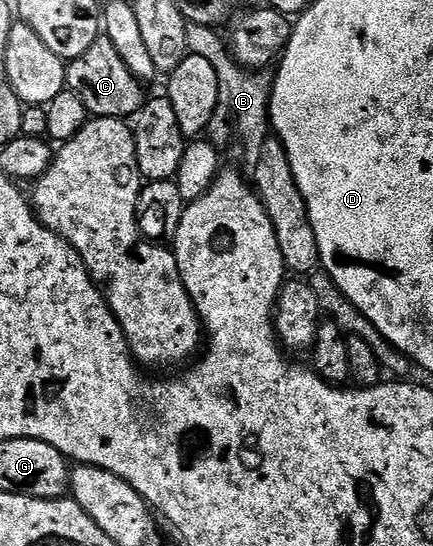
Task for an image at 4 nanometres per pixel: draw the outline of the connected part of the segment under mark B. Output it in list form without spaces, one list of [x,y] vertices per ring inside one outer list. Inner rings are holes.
[[[186,24],[186,50],[196,57],[204,57],[212,69],[216,69],[216,85],[218,86],[218,104],[212,113],[212,121],[208,128],[209,138],[219,148],[225,148],[225,143],[233,142],[242,151],[247,168],[253,169],[259,164],[260,153],[264,141],[271,134],[270,125],[270,88],[274,85],[275,72],[262,71],[253,75],[245,71],[236,60],[230,56],[224,40],[213,27]]]

